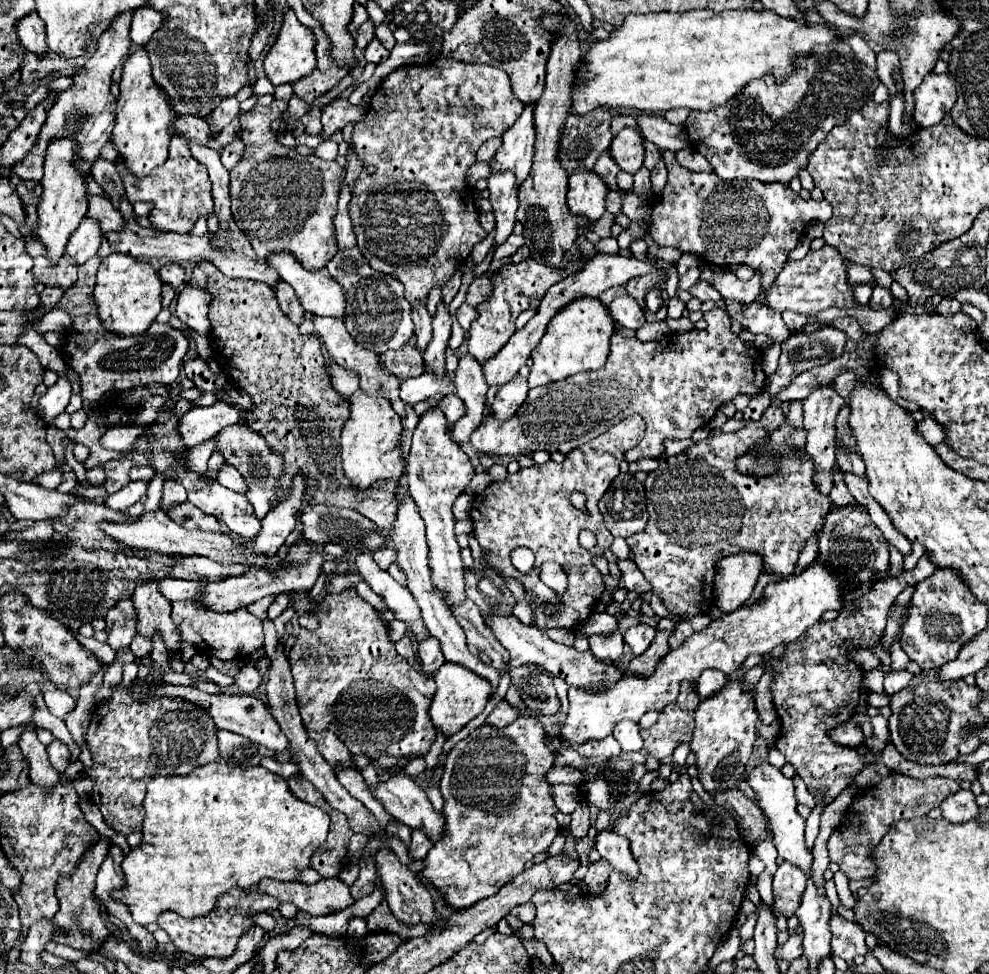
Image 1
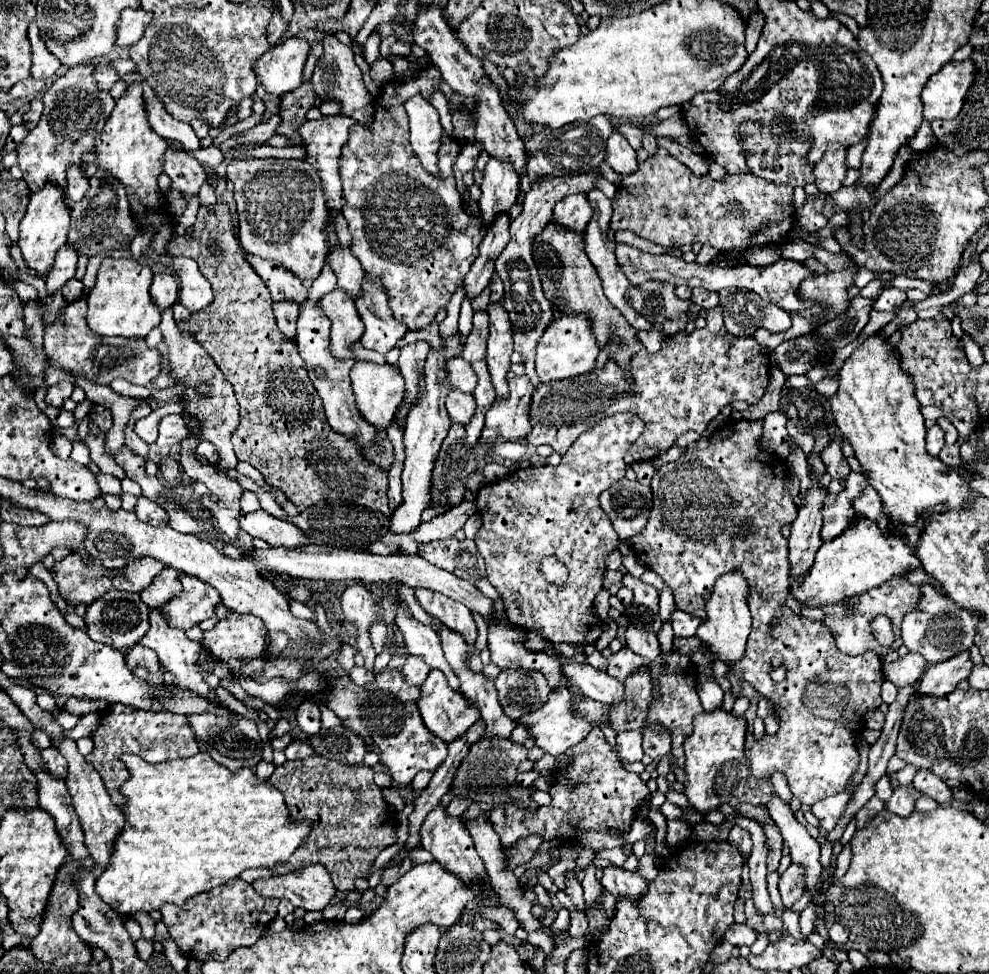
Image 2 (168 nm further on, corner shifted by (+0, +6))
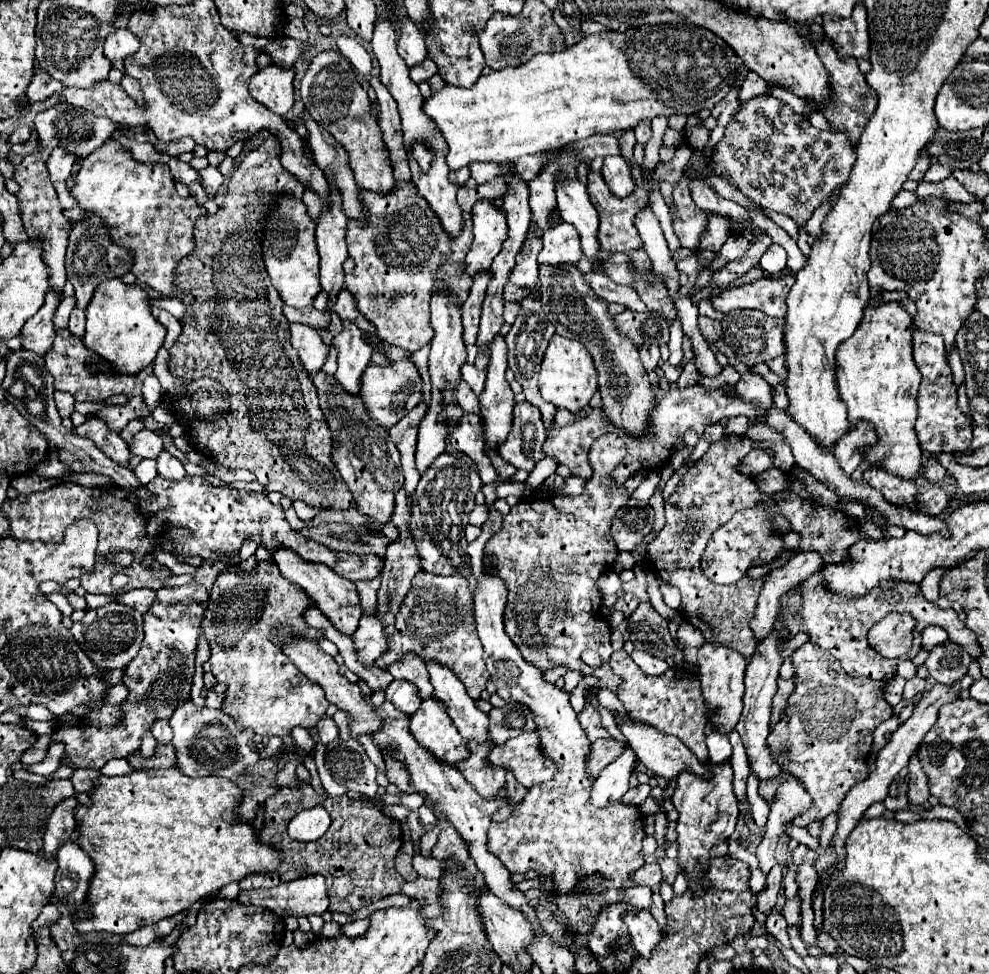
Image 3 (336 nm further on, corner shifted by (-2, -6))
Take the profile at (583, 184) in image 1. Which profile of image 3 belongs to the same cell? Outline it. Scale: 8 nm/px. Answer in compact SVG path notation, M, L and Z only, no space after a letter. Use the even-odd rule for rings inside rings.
M561 222L543 234L543 250L539 252L539 264L563 264L579 262L583 256L579 232L569 222Z

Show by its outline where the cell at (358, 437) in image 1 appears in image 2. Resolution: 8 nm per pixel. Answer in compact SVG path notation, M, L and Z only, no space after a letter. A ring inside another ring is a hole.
M355 362L351 370L351 382L353 382L353 392L357 400L357 408L363 414L363 418L379 428L387 428L387 424L393 422L397 406L403 400L405 394L405 382L397 366L393 364L375 364L375 362Z

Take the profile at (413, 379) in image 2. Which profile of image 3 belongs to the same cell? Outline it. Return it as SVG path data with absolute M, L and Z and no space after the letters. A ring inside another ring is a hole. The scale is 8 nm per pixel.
M421 400L405 418L401 418L397 424L389 428L389 438L401 452L407 494L413 494L417 488L417 482L421 480L415 468L415 444L417 444L417 424L425 412L427 412L427 404L425 400Z

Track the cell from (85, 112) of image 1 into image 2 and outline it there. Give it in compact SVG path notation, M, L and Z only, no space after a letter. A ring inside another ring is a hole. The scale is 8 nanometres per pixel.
M75 66L69 68L65 76L53 82L53 86L43 94L43 116L37 128L33 128L17 146L19 168L23 172L23 180L31 192L41 190L41 184L53 182L53 186L61 186L65 192L65 168L69 162L81 166L83 154L93 150L95 136L103 130L109 114L115 108L115 100L111 94L97 90L93 82L95 66Z

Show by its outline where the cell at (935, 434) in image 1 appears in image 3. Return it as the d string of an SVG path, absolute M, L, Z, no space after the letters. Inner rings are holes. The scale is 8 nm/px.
M931 456L929 462L927 462L927 468L923 470L923 474L925 474L925 478L927 478L929 482L939 482L939 480L945 478L945 468L937 462L935 456Z

